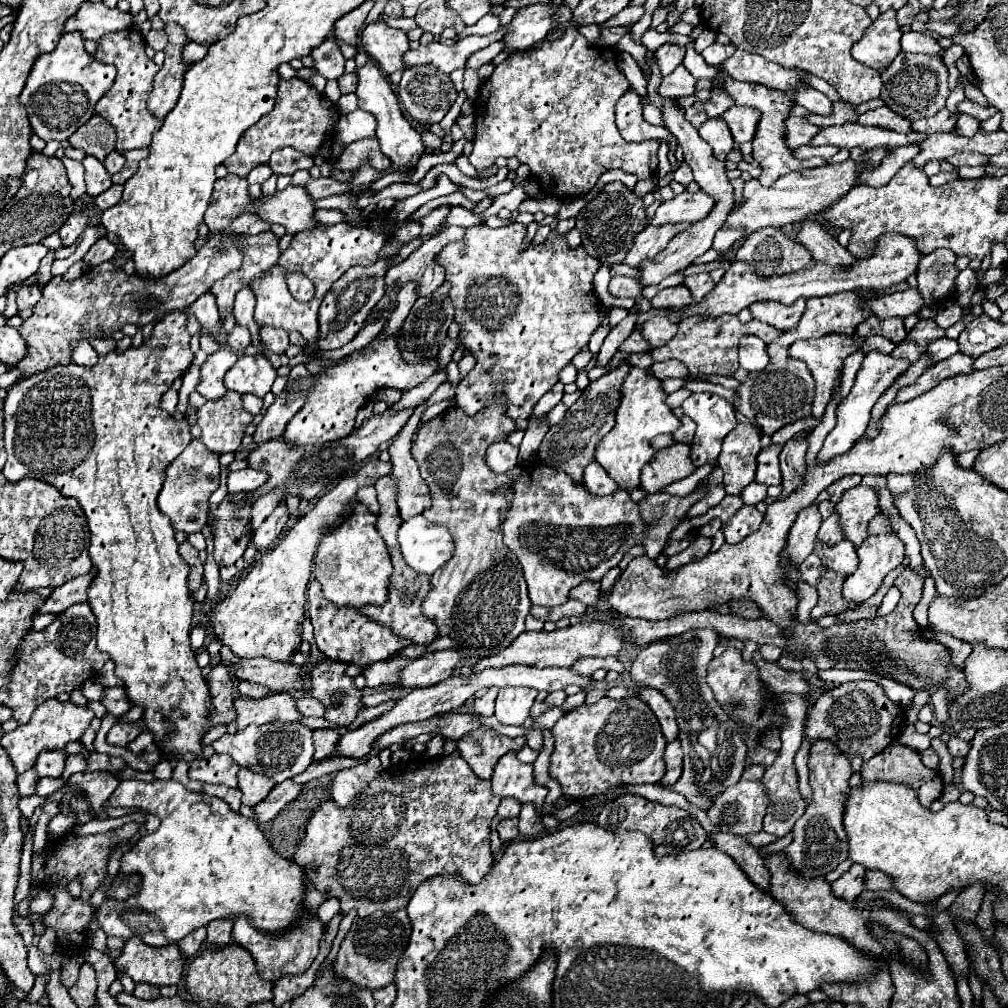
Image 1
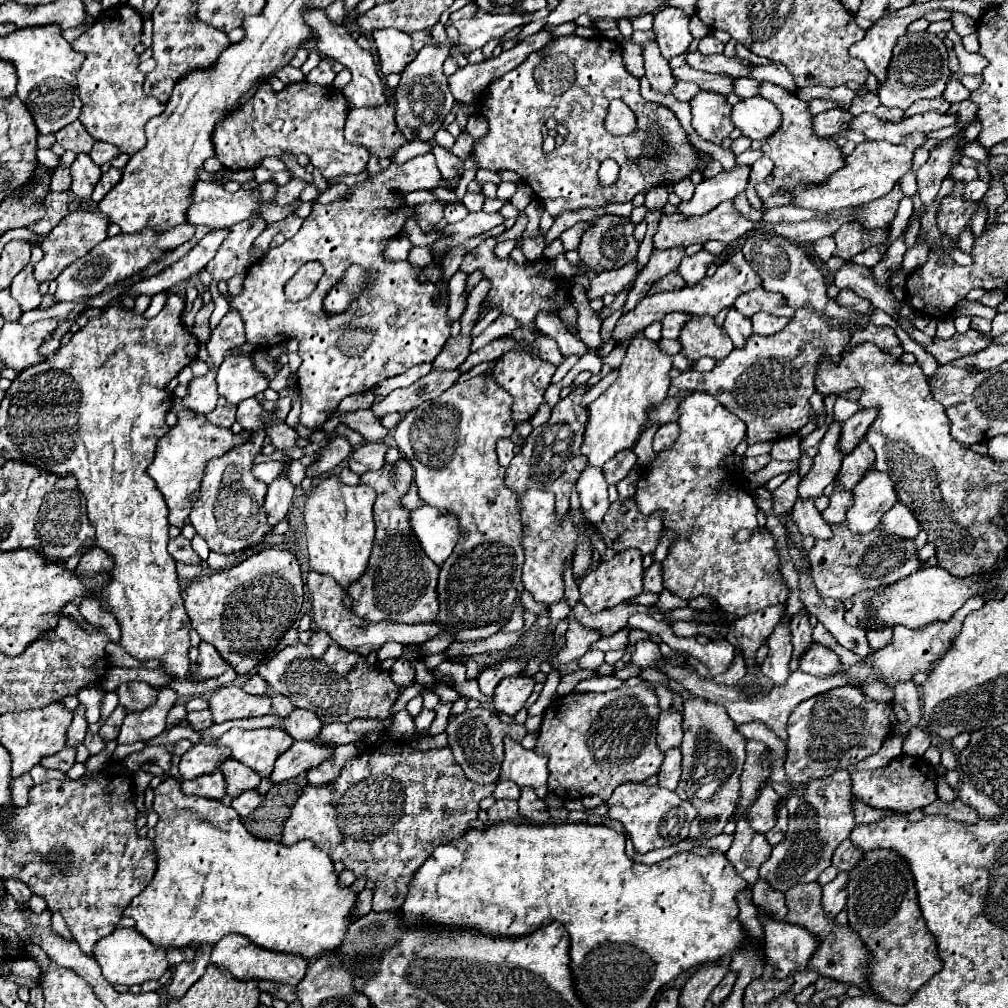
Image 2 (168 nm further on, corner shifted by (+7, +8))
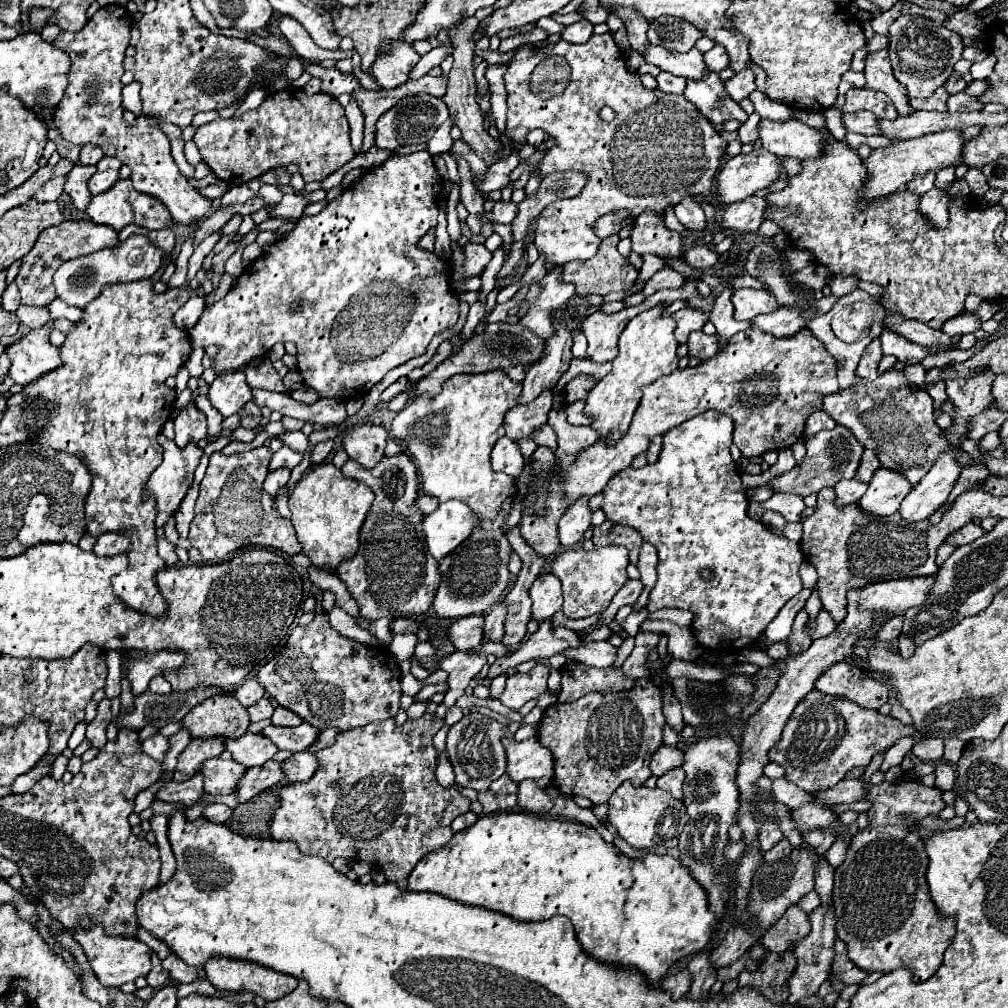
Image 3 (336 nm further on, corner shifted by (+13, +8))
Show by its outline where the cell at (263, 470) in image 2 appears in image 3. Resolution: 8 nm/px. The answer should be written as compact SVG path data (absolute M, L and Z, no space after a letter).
M282 446L278 452L272 454L272 460L270 460L270 470L278 470L278 468L296 468L300 462L302 462L302 454L290 450L288 446Z

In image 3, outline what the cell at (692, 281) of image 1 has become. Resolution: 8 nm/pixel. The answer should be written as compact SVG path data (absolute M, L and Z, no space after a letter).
M694 246L694 248L690 248L690 250L684 254L684 260L686 260L690 266L694 266L694 268L708 268L708 266L716 264L718 256L716 256L716 252L714 252L712 248L708 248L708 246Z

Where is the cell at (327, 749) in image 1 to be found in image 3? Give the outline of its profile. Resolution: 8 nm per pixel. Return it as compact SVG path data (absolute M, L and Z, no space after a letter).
M278 706L274 710L274 714L272 714L272 724L274 726L300 726L302 722L304 720L298 718L298 714L294 714L294 712L290 712L290 710L282 708L282 706Z

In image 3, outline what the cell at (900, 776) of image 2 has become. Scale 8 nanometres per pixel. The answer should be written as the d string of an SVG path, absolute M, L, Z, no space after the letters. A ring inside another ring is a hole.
M902 776L902 778L896 780L896 782L882 782L882 784L878 784L878 786L874 786L874 784L870 784L870 782L862 780L862 778L840 780L840 782L838 782L836 786L832 786L830 790L822 790L822 792L816 792L816 794L814 794L816 800L822 802L824 805L850 804L861 800L868 800L868 802L872 804L872 808L868 810L868 822L870 822L870 824L852 838L850 848L848 848L848 854L846 854L846 860L844 860L844 862L836 868L836 872L834 872L834 892L832 892L832 904L834 904L834 908L836 908L836 934L838 934L840 940L844 940L844 944L846 944L846 948L848 948L848 958L850 958L858 968L866 970L868 974L874 974L874 972L884 972L884 974L886 974L886 972L892 972L892 970L898 970L898 968L908 968L908 970L912 972L914 982L924 982L924 980L928 980L928 978L938 970L938 966L940 966L940 962L942 962L942 952L946 950L946 944L952 942L952 936L954 936L954 918L942 918L942 916L934 910L934 904L930 902L930 894L926 892L926 862L928 862L928 858L926 858L926 852L924 852L922 838L916 836L916 832L914 832L916 822L918 822L920 818L924 818L924 816L936 816L936 814L946 806L946 804L942 802L940 794L942 794L942 792L940 792L936 786L934 786L934 788L928 788L928 786L924 786L918 778L910 778L910 776ZM904 814L912 816L912 820L902 820Z

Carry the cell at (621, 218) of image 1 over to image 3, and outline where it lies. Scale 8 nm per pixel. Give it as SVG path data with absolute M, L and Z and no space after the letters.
M610 236L610 238L604 238L600 248L598 248L598 254L586 262L582 260L572 260L572 262L566 262L562 268L562 280L564 282L572 282L576 286L576 292L578 294L586 294L586 292L592 292L592 294L608 294L608 292L620 292L620 290L626 290L634 284L638 272L636 268L628 262L628 258L624 258L618 250L616 250L616 244L620 242L618 236Z

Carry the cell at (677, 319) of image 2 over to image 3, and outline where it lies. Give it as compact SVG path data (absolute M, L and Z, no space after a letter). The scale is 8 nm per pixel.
M682 308L682 310L672 314L672 320L676 322L676 330L674 330L676 340L680 344L684 344L688 340L690 332L702 330L704 322L708 320L708 314L700 312L700 310L694 310L694 308Z

